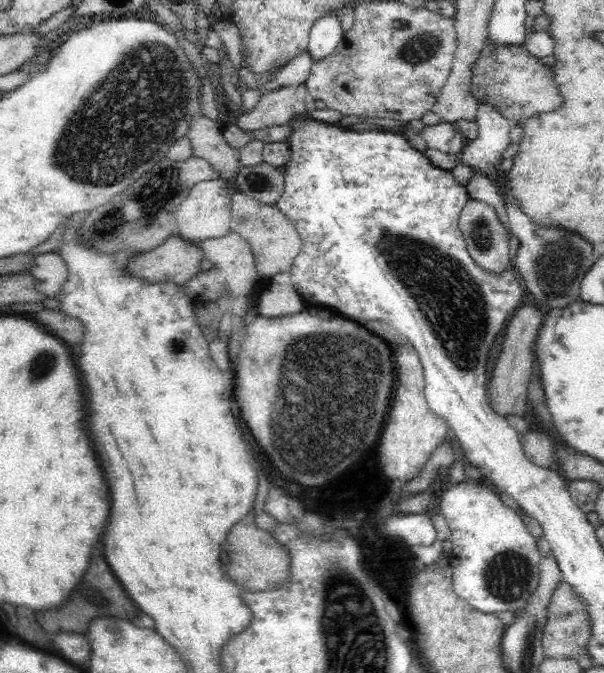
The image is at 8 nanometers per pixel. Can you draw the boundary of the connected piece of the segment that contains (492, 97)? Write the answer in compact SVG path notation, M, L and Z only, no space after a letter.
M484 43L478 58L470 67L469 94L480 104L490 103L513 126L532 116L554 113L563 108L564 95L556 87L556 73L552 64L532 55L524 45Z

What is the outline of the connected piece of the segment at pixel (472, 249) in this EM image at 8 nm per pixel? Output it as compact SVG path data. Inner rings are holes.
M469 199L459 216L459 227L466 239L466 246L470 256L486 271L499 273L510 265L509 247L511 233L508 226L499 219L495 208L478 200Z

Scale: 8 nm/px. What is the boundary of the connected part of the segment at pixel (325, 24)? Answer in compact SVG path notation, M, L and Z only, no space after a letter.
M330 11L325 15L319 16L309 30L309 41L307 49L312 55L312 59L321 59L328 56L338 42L343 39L344 29L342 21L337 13Z

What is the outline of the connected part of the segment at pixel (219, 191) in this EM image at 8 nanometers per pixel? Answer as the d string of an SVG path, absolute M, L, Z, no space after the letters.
M220 179L200 181L190 188L188 196L179 204L174 213L177 227L176 233L182 240L199 245L208 238L220 238L226 236L232 230L233 218L231 215L228 189Z

